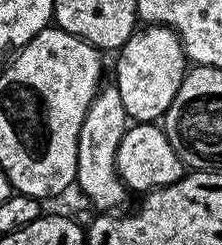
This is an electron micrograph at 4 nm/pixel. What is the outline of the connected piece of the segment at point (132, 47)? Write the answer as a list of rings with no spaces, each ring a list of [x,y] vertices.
[[[145,25],[140,29],[133,32],[133,36],[124,43],[121,47],[117,59],[117,79],[115,79],[115,85],[119,89],[119,97],[123,97],[123,109],[129,114],[130,120],[138,123],[152,123],[160,120],[164,116],[165,110],[171,105],[171,101],[175,101],[175,93],[179,93],[179,85],[183,81],[187,70],[187,60],[185,58],[185,50],[181,44],[181,38],[177,35],[177,32],[172,27],[162,27],[160,25]]]

